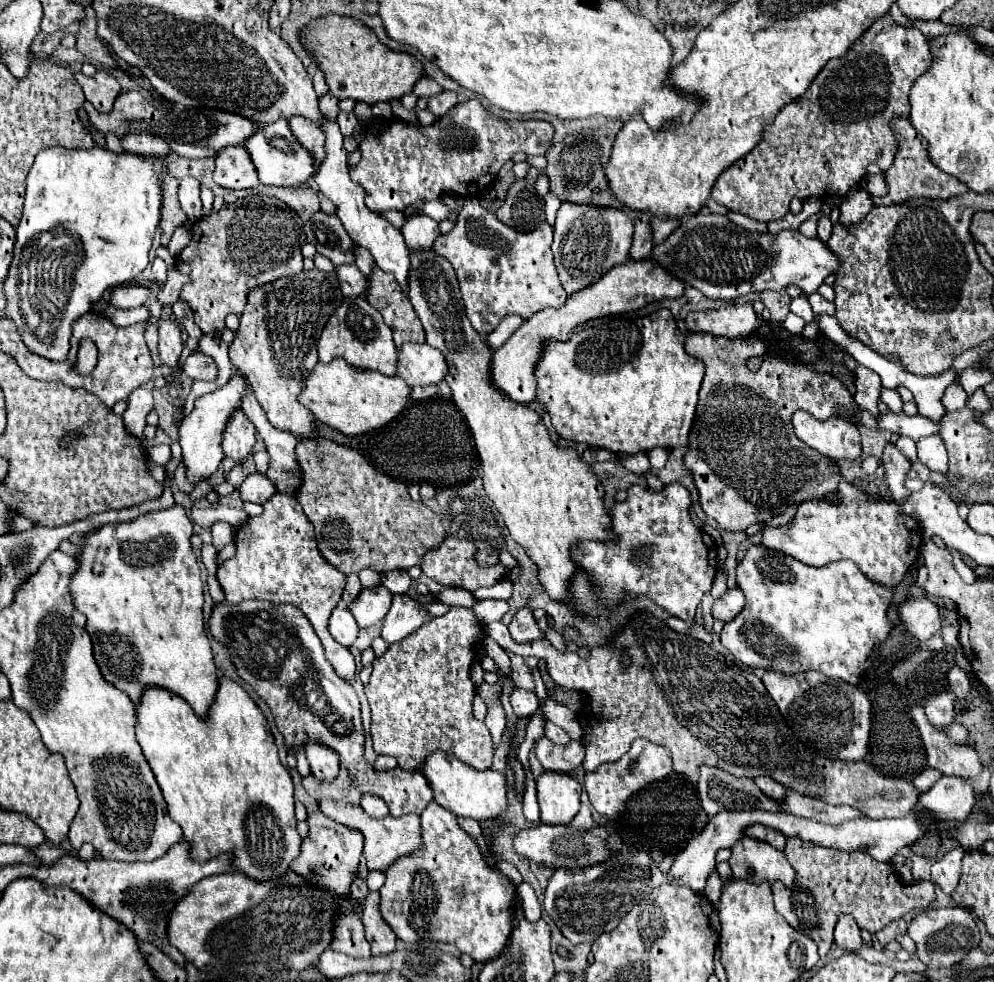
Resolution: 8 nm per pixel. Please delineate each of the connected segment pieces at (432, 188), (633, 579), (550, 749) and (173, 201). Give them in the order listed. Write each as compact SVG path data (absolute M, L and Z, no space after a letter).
M477 98L461 102L445 114L445 118L437 118L431 126L411 124L399 118L389 120L383 126L379 136L373 136L369 130L365 138L359 142L361 162L349 170L351 180L357 182L365 190L365 206L373 212L387 210L407 210L415 206L415 202L437 200L443 194L457 196L475 196L491 188L497 178L501 166L511 160L515 152L525 152L529 156L543 156L551 148L553 126L543 120L501 120L493 116Z
M673 482L665 486L665 490L661 492L653 492L637 484L629 486L627 500L617 502L615 508L611 510L613 530L619 534L617 542L583 542L583 546L577 546L571 552L575 562L587 574L591 574L601 586L603 604L613 606L619 604L623 598L635 598L637 594L647 594L655 604L659 604L673 616L681 620L693 620L697 604L705 596L707 588L711 588L711 582L717 574L717 548L715 542L711 542L711 538L707 548L703 540L705 534L689 518L689 506L691 506L691 492L681 482Z
M541 738L535 744L535 754L545 770L561 774L565 772L573 776L585 758L585 748L581 746L581 742L569 742L567 746L557 746L547 738Z
M171 174L163 176L163 196L161 196L161 220L159 220L159 230L161 230L161 246L169 244L169 238L177 226L183 226L187 216L179 206L177 198L177 186L179 180Z

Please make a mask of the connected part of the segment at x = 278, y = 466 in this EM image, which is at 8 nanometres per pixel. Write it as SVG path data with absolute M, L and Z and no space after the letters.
M247 390L243 402L245 402L243 410L245 410L247 418L255 424L257 434L265 440L267 452L271 454L271 466L267 470L267 476L273 478L279 492L295 494L299 490L301 482L303 482L299 462L297 462L297 456L295 456L297 436L293 436L285 430L273 428L269 424L269 420L265 418L265 412L261 410L261 406L255 400L251 390Z

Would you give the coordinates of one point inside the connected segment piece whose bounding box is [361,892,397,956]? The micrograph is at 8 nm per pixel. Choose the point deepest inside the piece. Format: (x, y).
(380, 936)

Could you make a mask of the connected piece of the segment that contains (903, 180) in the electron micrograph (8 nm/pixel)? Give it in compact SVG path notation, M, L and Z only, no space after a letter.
M897 116L891 120L891 130L897 138L897 156L893 166L885 172L887 174L887 182L889 182L889 192L883 198L873 198L877 206L885 204L901 204L905 200L911 198L953 198L959 194L965 194L967 188L957 182L957 178L951 178L949 174L945 174L943 170L937 170L937 166L933 166L929 152L927 152L927 142L917 134L917 130L911 126L907 116Z

